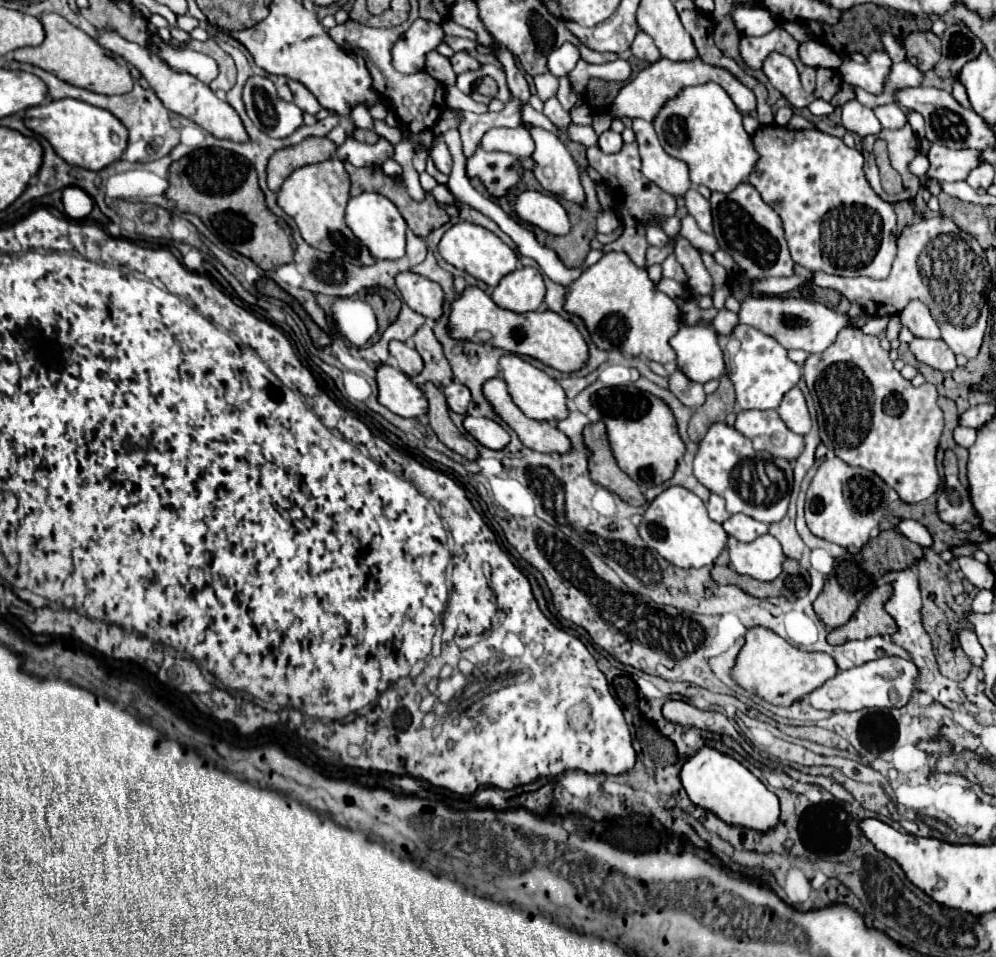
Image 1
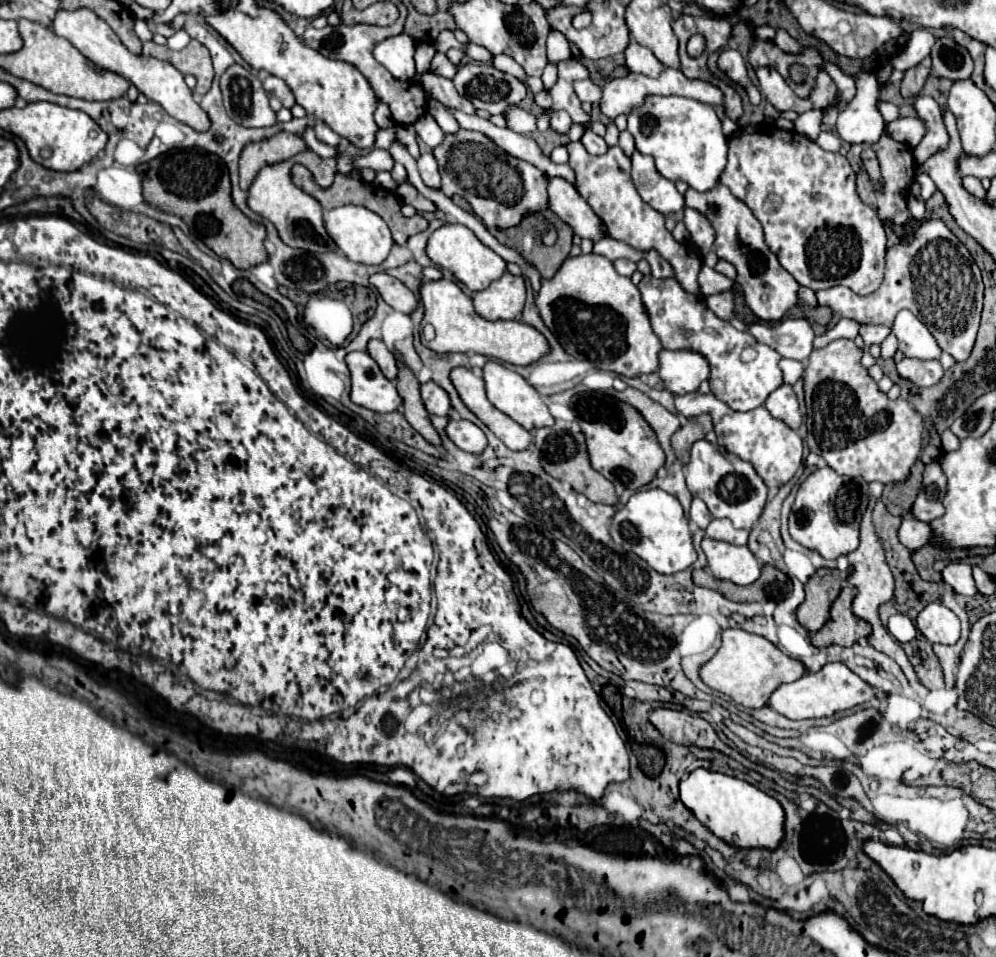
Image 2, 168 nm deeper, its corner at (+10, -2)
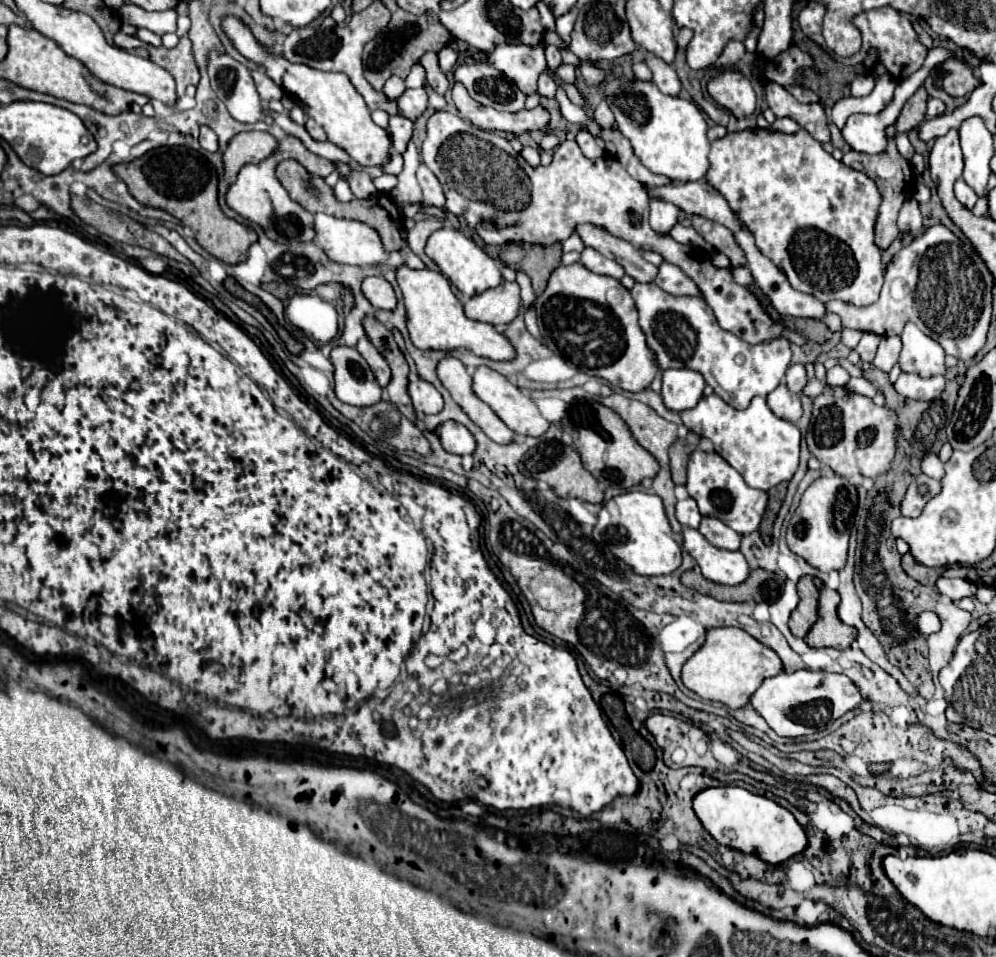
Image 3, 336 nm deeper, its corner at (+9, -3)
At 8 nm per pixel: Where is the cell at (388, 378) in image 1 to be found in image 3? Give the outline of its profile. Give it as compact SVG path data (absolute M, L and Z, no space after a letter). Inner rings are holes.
M334 347L332 363L336 367L334 391L340 401L356 407L370 407L382 401L382 387L354 347Z

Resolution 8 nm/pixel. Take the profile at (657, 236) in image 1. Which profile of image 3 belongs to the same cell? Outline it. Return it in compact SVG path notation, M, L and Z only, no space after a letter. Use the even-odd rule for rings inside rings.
M666 261L658 267L658 275L654 283L672 295L698 295L700 297L700 291L692 283L692 279L688 279L688 275L684 275L680 267Z

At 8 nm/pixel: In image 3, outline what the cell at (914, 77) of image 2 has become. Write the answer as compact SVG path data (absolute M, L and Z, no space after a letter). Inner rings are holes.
M920 87L908 101L906 105L902 107L902 113L896 121L896 129L898 131L910 131L914 127L918 127L924 119L924 113L926 113L926 101L928 101L928 95L926 95L926 89Z

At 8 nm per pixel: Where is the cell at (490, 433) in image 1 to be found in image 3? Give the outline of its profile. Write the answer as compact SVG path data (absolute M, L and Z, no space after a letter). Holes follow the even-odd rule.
M446 421L442 427L438 427L438 437L448 453L472 455L476 451L474 435L456 421Z

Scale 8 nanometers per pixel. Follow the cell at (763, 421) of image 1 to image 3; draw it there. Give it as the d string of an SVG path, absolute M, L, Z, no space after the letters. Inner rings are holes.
M712 393L702 397L694 409L682 411L680 417L690 431L698 433L700 437L708 437L714 443L714 451L736 471L740 471L750 487L768 491L780 481L790 481L798 469L800 431L794 423L776 417L766 405L764 397L754 399L748 409L738 411Z

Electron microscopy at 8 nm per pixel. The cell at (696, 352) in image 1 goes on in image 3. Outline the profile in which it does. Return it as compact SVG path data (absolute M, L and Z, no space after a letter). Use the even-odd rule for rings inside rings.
M666 369L662 371L662 399L672 411L694 407L704 391L704 377L694 369Z

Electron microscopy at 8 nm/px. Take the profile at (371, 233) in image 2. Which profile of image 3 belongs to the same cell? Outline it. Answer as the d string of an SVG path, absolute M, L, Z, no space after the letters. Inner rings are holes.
M316 213L314 221L316 229L316 241L322 245L326 255L336 261L336 263L346 263L346 265L382 265L390 263L392 257L384 249L384 243L378 235L378 231L362 221L356 219L338 219L326 213Z

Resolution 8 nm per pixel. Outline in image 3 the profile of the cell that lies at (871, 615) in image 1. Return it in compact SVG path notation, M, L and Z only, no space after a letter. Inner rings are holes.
M822 589L818 611L820 619L814 623L812 631L806 635L806 643L810 647L834 647L834 649L848 649L850 643L856 639L856 627L850 627L840 621L838 617L838 603L840 595L834 589Z

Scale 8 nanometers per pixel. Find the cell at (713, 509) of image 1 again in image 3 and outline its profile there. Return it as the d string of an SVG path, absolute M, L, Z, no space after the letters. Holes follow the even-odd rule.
M692 497L676 503L676 517L684 527L692 527L692 529L698 529L700 521L702 521L698 505L696 505L696 501Z

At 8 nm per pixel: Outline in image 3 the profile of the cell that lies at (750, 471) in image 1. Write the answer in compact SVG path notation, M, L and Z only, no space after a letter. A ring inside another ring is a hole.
M696 449L690 455L686 489L690 497L696 499L698 509L704 517L716 517L740 535L748 535L760 527L768 495L760 489L748 487L744 477L728 461L724 461L718 453L704 453Z

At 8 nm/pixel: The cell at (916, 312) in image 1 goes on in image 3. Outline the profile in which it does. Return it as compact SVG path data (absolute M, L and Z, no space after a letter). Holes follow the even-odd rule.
M906 323L902 331L902 353L898 359L898 365L902 371L918 373L920 377L932 377L942 375L946 371L944 367L944 349L924 335L914 323Z

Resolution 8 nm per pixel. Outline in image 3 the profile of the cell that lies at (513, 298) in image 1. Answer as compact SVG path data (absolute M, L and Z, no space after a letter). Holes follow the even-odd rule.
M504 281L494 289L488 289L464 303L464 311L474 321L490 325L508 325L520 309L520 287L518 283Z

